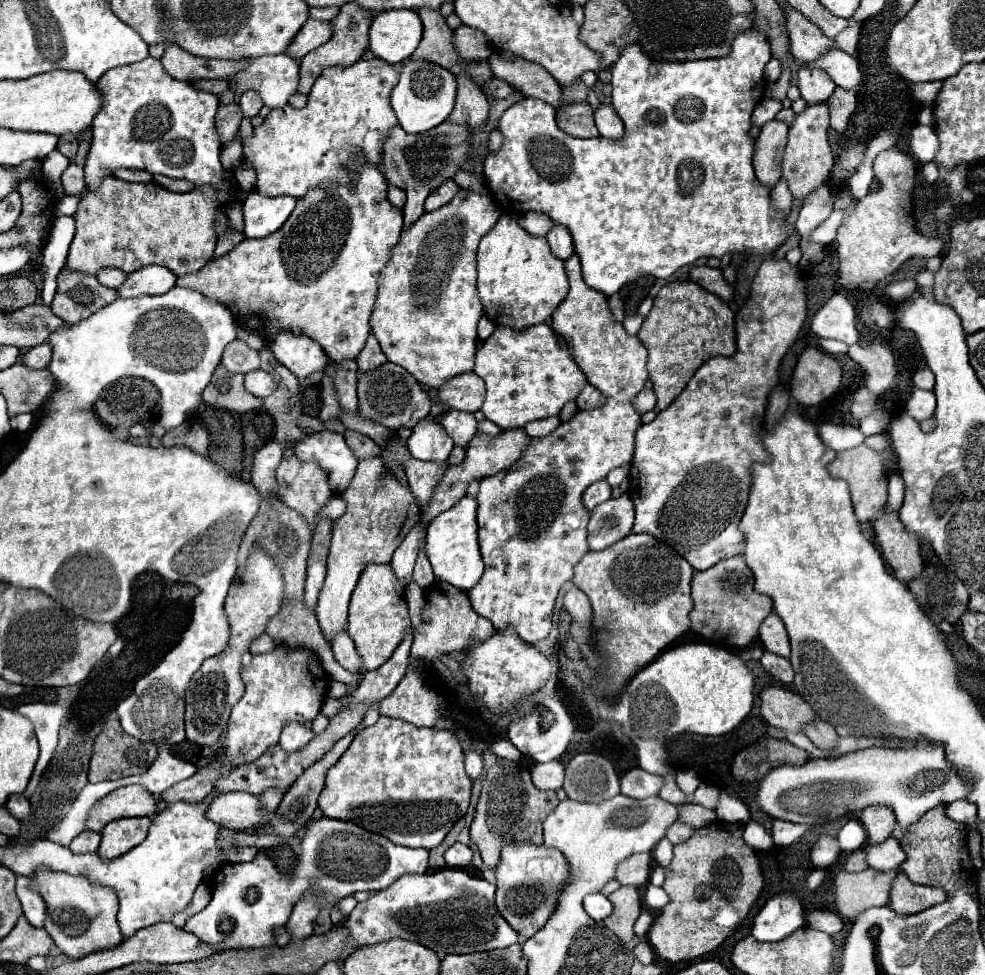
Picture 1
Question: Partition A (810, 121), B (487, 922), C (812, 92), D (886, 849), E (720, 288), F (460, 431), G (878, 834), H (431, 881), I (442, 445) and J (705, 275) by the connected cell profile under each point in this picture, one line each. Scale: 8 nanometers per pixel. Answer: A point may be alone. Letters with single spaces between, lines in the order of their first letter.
A
B H
C
D
E J
F
G
I

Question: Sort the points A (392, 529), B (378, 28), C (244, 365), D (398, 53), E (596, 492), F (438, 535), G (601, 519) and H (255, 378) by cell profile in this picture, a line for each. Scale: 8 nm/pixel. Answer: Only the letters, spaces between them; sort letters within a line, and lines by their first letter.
A
B D
C
E
F
G
H

